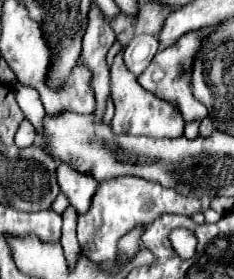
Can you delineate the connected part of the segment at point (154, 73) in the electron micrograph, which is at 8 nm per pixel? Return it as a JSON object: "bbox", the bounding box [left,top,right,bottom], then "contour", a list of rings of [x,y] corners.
{"bbox":[138,29,212,121],"contour":[[[198,29],[192,33],[186,33],[184,37],[180,37],[172,47],[158,51],[152,59],[152,63],[146,67],[146,71],[138,77],[138,83],[148,89],[150,93],[154,93],[156,97],[170,101],[176,109],[180,109],[184,121],[202,121],[204,117],[208,117],[208,109],[202,101],[198,101],[192,95],[192,63],[194,63],[194,55],[196,55],[196,47],[202,47],[208,39],[212,31],[210,29]]]}

